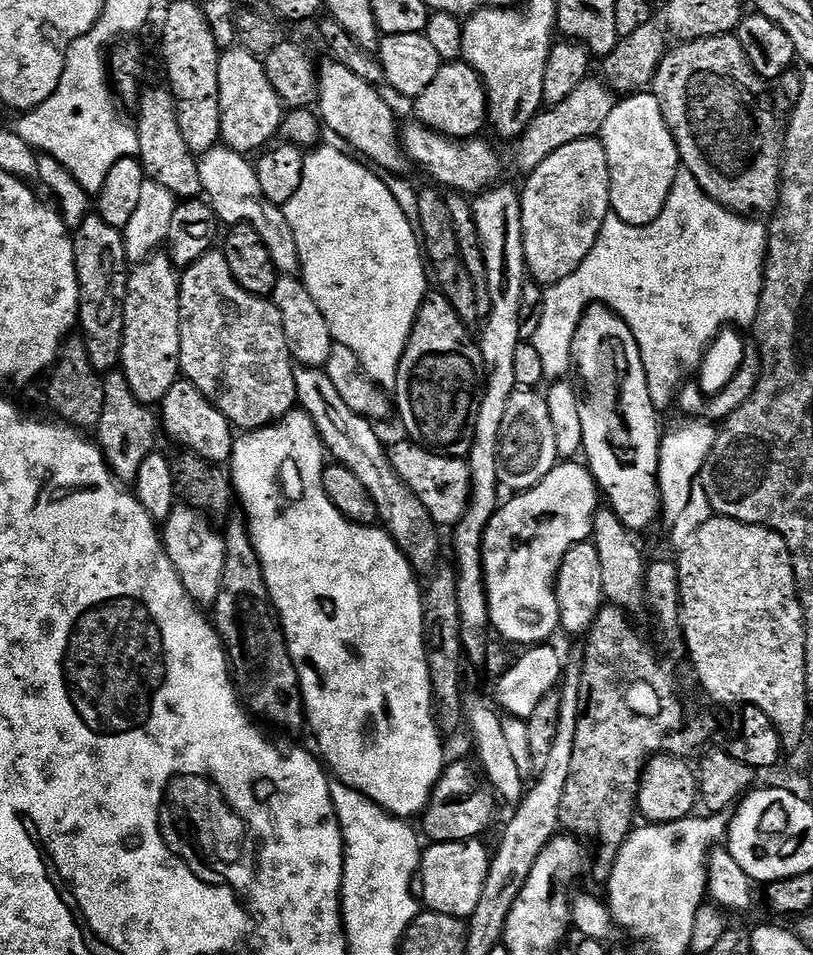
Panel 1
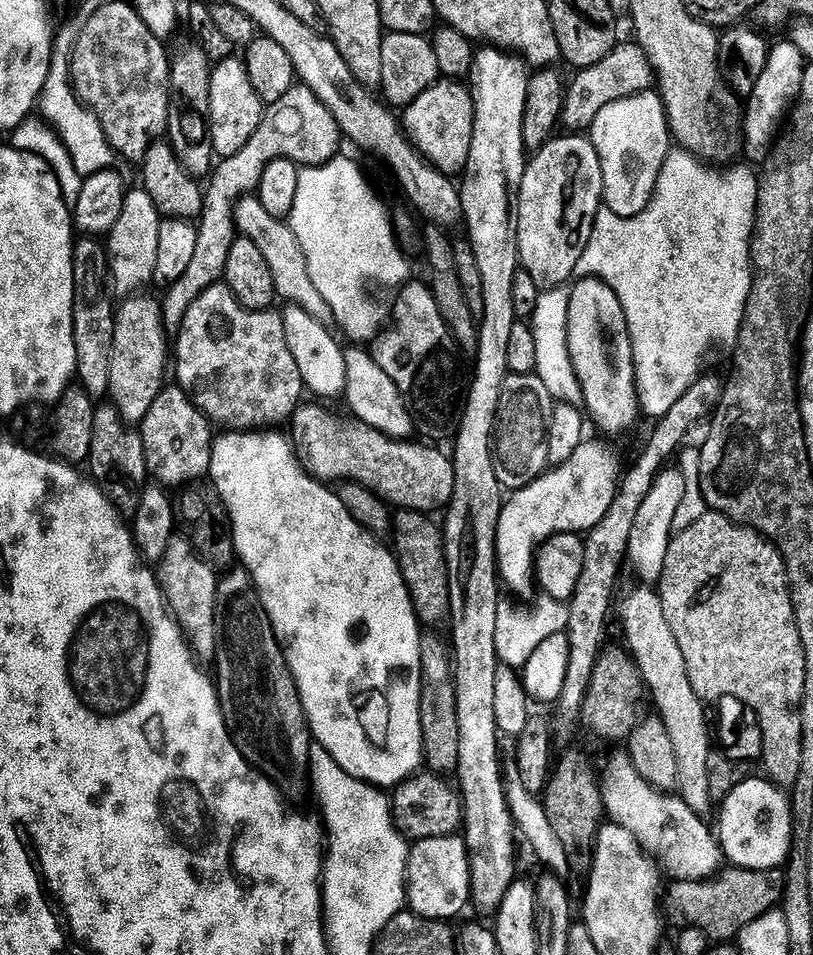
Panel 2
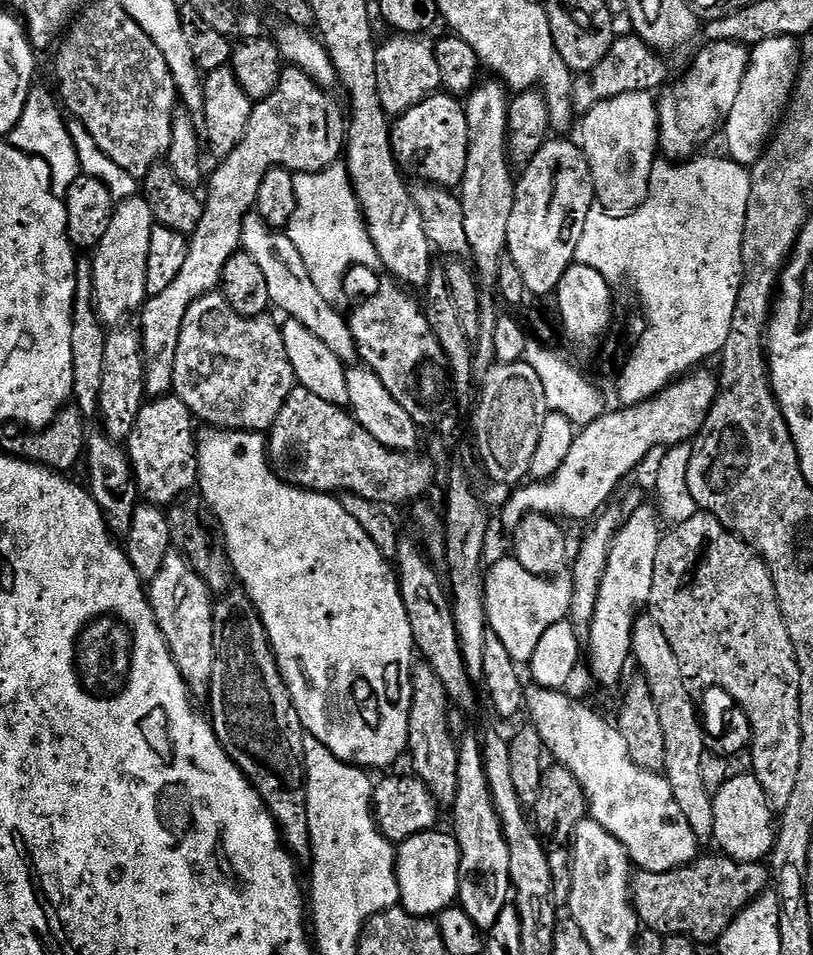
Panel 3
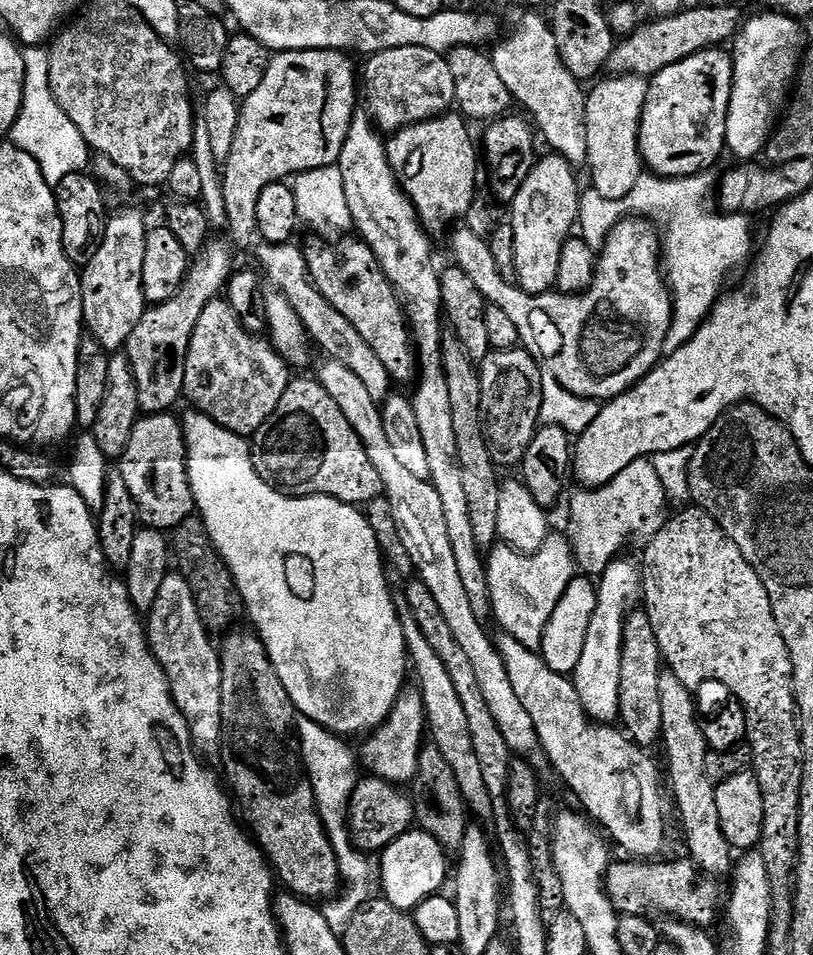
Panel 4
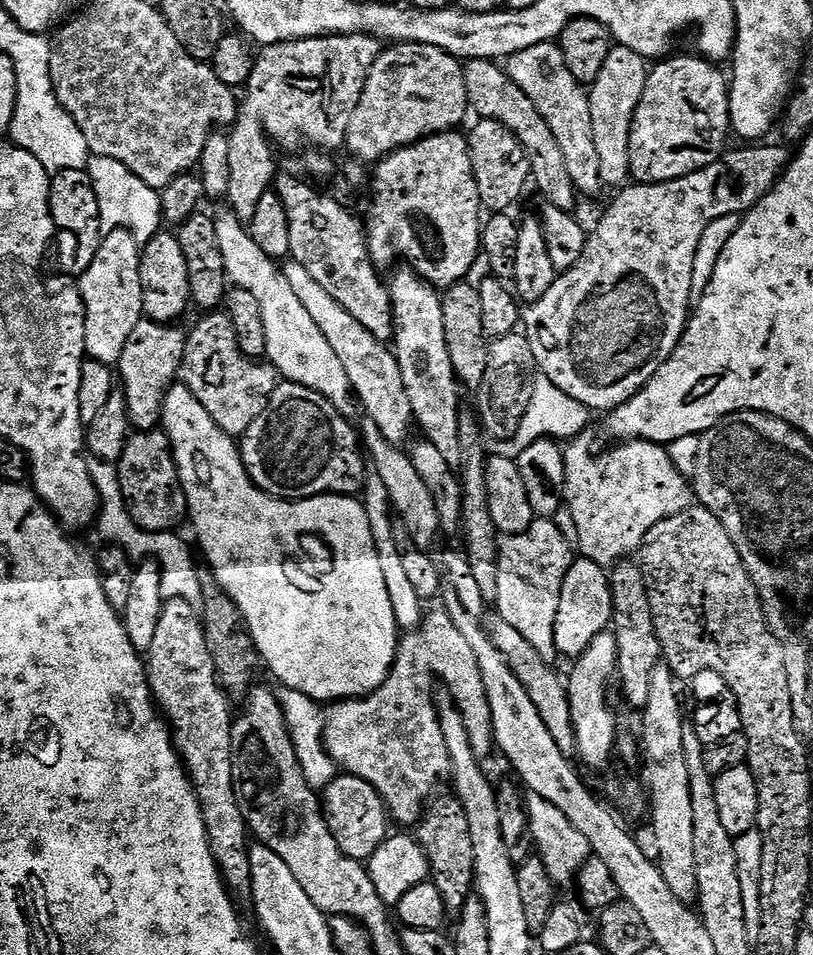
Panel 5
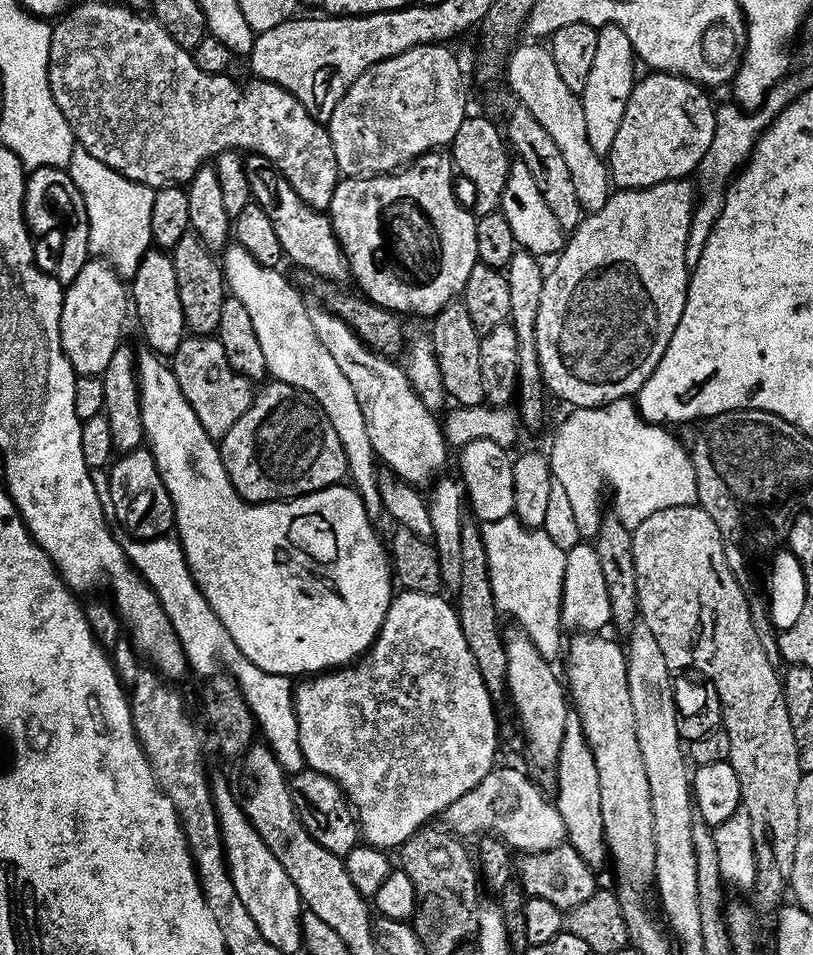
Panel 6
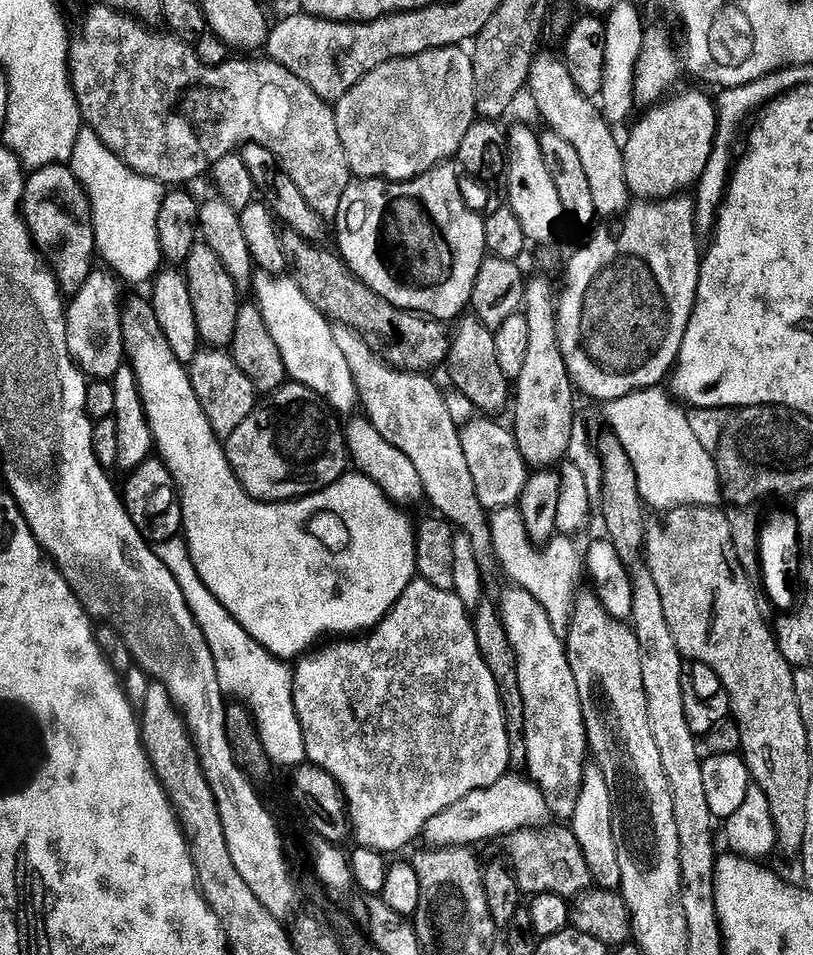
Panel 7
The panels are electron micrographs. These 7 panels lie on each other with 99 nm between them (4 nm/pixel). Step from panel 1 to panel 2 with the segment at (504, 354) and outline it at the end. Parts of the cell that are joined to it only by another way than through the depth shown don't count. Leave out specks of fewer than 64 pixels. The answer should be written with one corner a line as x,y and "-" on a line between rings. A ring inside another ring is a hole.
462,434
462,442
454,442
456,472
462,472
462,474
456,474
456,489
452,495
452,503
446,509
448,517
442,520
442,531
450,586
450,621
452,620
450,647
458,702
458,766
454,772
455,775
460,775
458,791
464,801
462,839
468,848
472,900
482,908
495,910
500,907
502,898
506,898
506,890
510,890
512,883
518,879
518,872
516,872
518,831
513,824
507,796
504,793
502,762
500,757
498,758
500,744
496,741
498,733
494,722
494,678
502,667
498,650
494,646
498,610
502,607
502,600
500,600
502,586
498,581
496,567
496,527
500,521
502,489
498,482
498,474
496,472
490,474
488,470
488,464
494,458
486,458
482,454
486,452
478,450
478,442
466,440
466,434

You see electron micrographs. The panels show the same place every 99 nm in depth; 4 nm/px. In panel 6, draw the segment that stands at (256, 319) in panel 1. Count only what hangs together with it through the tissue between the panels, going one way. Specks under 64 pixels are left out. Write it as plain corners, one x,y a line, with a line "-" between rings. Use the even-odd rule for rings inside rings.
189,335
176,351
170,367
176,373
178,386
182,386
182,394
186,394
186,402
190,402
194,414
198,414
198,420
213,440
223,440
230,430
234,430
242,414
250,410
254,399
253,381
230,366
230,358
226,358
226,350
219,338

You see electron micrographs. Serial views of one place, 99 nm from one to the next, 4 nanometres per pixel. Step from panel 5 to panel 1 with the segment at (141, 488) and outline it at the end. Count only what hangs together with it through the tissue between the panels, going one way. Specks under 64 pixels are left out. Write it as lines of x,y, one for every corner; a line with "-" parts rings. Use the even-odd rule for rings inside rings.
176,379
164,400
159,405
158,416
162,428
168,431
172,440
177,440
187,451
197,452
202,458
221,466
227,465
232,459
234,429
232,423
212,405
190,381

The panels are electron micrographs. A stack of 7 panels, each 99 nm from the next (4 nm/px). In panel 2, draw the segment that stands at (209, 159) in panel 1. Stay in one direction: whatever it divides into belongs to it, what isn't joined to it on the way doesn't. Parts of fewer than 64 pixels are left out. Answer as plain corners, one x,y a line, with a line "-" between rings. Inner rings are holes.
248,196
238,200
234,208
234,215
237,231
242,234
244,232
256,232
257,238
260,239
261,250
268,252
264,256
263,263
271,268
273,276
276,277
277,293
283,299
285,296
285,301
299,304
314,318
325,322
331,321
332,311
330,306
326,306
322,294
318,294
318,290
314,290
314,282
310,278
306,254
300,249
298,238
293,234
287,223
267,214
259,197
256,196

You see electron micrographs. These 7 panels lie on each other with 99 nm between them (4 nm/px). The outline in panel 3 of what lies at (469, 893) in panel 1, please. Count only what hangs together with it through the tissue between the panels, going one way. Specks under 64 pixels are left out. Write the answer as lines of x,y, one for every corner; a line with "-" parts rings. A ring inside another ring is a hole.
433,830
414,834
396,849
396,877
400,887
399,907
411,916
439,917
453,907
460,894
460,847
451,831

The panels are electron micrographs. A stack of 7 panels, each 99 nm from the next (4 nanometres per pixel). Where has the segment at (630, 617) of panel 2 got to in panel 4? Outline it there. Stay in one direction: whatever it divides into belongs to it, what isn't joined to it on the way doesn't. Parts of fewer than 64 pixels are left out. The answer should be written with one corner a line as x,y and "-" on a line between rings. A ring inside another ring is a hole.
664,670
660,673
658,694
662,694
662,749
664,748
665,754
668,755
666,780
670,785
670,796
674,801
675,811
676,808
680,811
684,840
688,843
687,855
692,863
697,864
708,875
727,877
734,868
734,849
728,843
726,834
722,834
722,818
718,818
717,785
712,784
710,778
706,778
704,759
710,749
700,729
698,704
694,699
693,689
678,682
678,678
672,672

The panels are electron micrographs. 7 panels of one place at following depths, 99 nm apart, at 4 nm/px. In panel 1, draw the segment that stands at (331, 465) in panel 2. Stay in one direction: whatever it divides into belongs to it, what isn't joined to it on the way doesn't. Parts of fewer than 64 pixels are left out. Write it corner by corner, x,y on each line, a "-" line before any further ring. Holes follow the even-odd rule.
415,442
407,443
391,445
390,448
392,465
398,478
402,478
402,482
406,482
414,494
418,494
418,502
430,510
430,518
434,518
437,525
454,526
464,516
468,499
472,496
472,475
467,459
445,456

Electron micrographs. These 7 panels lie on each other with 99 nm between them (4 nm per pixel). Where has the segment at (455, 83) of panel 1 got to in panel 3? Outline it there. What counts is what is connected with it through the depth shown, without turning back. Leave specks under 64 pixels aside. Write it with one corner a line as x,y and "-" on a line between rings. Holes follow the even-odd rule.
437,94
395,117
391,125
392,148
400,168
412,171
425,184
437,184
449,190
459,189
466,174
466,154
470,142
464,110
465,105
457,97

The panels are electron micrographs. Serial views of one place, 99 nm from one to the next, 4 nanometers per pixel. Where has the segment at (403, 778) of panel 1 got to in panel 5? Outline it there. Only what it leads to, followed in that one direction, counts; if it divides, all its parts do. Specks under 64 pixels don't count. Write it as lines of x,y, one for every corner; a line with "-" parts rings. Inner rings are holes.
182,382
172,385
172,389
166,394
164,414
162,417
162,431
170,438
172,453
176,459
176,469
180,475
180,481
184,487
184,493
188,499
188,516
196,536
200,539
200,548
208,559
211,575
216,577
221,590
238,606
240,619
252,636
256,651
260,653
263,667
269,668
281,681
285,688
293,688
302,694
306,694
311,700
317,702
339,702
342,700
354,700
361,696
368,696
386,678
392,669
392,663
396,657
398,643
398,629
394,606
390,606
390,593
386,591
386,581
382,575
382,565
378,563
378,550
374,546
374,534
370,534
370,522
366,518
366,510
359,499
351,496
311,496
308,500
275,500
268,496
262,489
257,488
256,483
248,477
246,466
240,457
240,449
237,441
228,436
206,414
206,406
190,394
190,390

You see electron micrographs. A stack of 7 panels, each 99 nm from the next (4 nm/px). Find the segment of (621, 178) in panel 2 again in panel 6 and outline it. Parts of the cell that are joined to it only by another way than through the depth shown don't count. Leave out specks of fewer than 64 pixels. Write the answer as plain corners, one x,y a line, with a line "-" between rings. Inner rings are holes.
601,28
599,33
598,55
594,57
594,70
590,70
590,82
586,82
584,87
582,103
591,145
596,152
608,154
614,146
614,138
618,138
632,89
638,83
638,57
630,46
630,38
621,28

